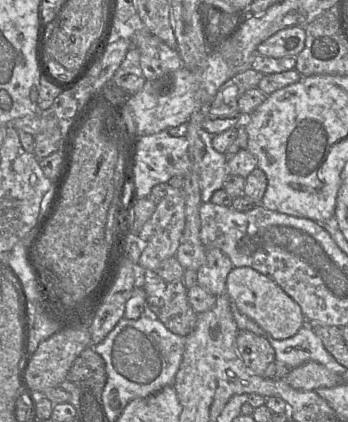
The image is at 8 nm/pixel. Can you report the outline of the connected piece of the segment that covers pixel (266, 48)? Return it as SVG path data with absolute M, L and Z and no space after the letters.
M288 27L262 42L258 46L257 52L273 58L296 58L305 46L305 39L306 33L303 27Z

